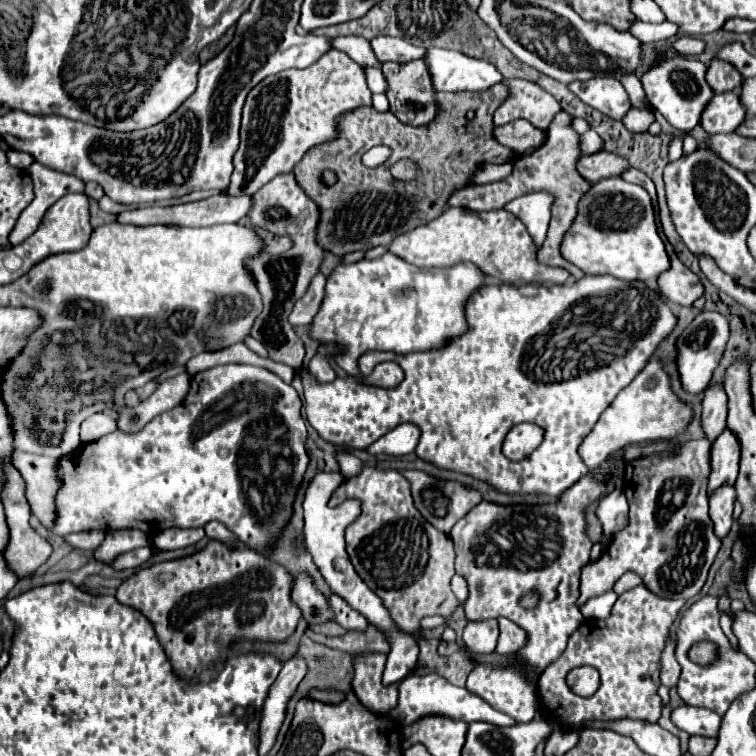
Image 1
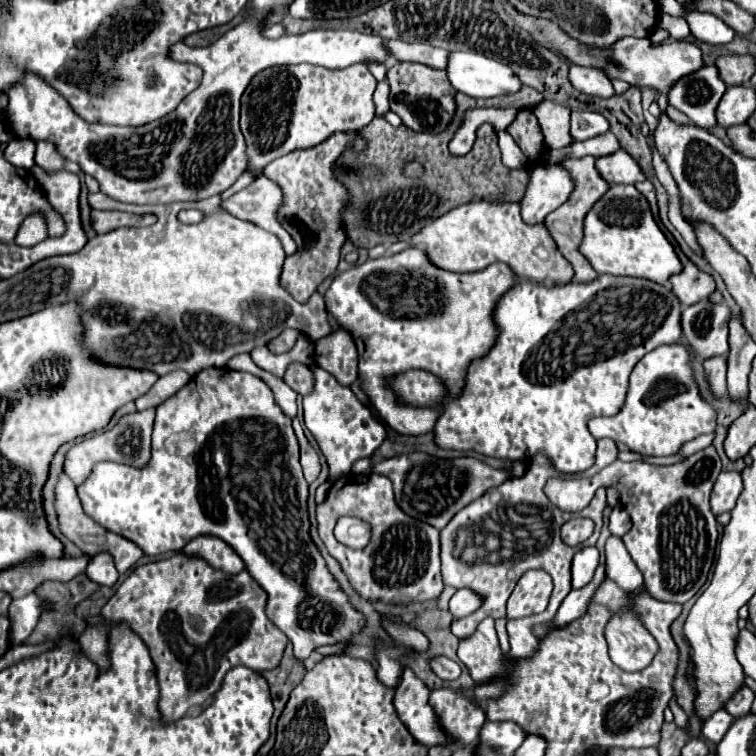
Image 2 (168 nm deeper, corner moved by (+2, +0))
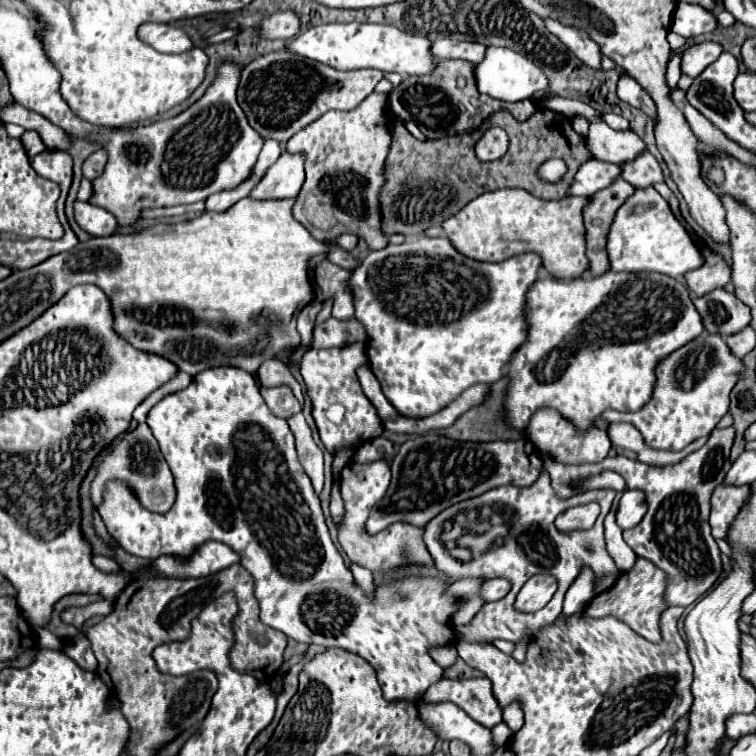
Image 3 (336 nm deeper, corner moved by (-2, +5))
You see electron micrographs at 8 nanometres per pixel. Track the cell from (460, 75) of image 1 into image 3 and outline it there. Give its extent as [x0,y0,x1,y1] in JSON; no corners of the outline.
[473,45,547,103]

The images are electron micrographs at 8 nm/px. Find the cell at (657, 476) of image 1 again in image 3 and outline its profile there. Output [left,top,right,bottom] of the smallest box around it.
[547,427,735,607]

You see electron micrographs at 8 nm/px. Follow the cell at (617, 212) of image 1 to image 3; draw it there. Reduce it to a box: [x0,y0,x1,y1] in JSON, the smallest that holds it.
[607,187,703,277]

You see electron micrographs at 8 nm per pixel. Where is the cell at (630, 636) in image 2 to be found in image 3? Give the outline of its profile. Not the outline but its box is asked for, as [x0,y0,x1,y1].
[585,557,667,643]

